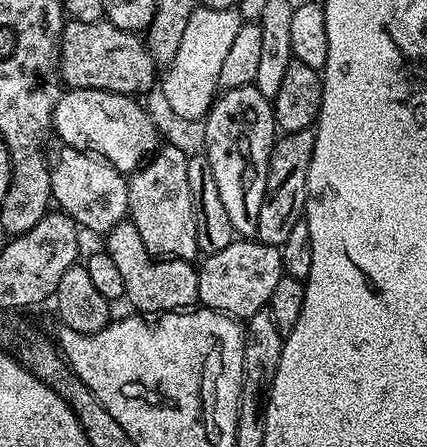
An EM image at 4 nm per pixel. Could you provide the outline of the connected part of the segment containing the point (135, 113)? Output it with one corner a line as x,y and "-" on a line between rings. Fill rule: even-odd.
68,88
61,91
58,106
52,115
55,135
60,135
61,145
91,153
120,173
131,174
158,147
156,124
151,114
136,100
139,99
106,90

